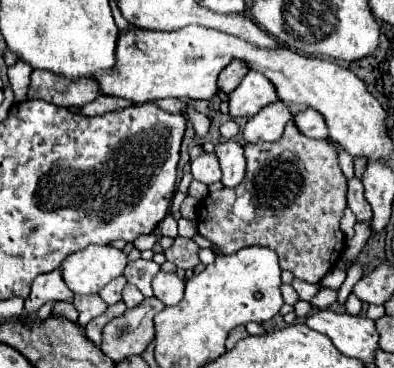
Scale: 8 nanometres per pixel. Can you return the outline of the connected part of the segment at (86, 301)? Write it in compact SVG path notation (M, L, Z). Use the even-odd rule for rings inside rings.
M91 294L91 296L75 296L75 308L79 312L79 326L87 326L89 320L101 316L107 310L107 304L101 300L99 294Z

